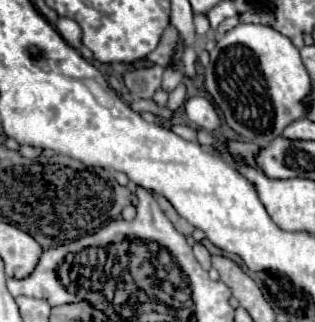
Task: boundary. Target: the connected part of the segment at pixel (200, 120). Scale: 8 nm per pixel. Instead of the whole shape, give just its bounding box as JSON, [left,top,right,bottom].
[184,96,220,130]

